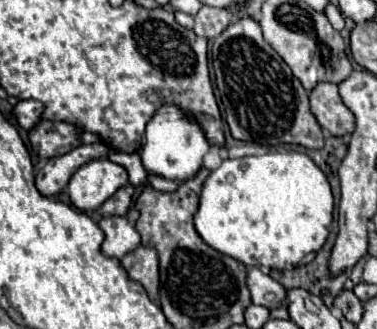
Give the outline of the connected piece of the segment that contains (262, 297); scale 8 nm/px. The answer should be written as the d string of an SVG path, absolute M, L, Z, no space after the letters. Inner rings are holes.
M249 269L247 271L247 287L251 291L251 299L255 305L263 305L263 307L277 307L283 303L283 297L285 297L285 287L271 279L269 275L261 273L259 269ZM269 295L273 299L269 299Z

